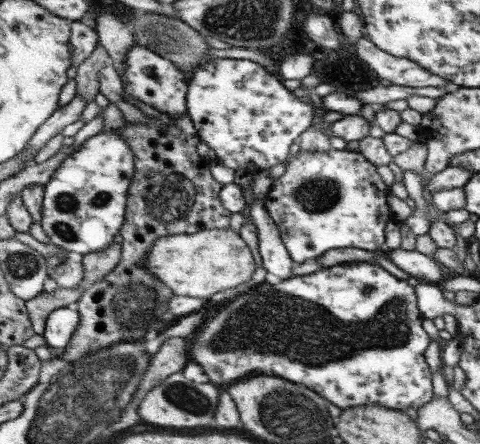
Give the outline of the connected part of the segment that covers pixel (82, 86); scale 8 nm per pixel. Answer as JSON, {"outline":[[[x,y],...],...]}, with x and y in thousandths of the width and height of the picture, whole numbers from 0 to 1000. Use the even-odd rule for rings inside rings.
{"outline":[[[204,101],[190,131],[179,131],[160,144],[156,207],[175,223],[179,234],[196,227],[196,214],[204,205],[200,164],[208,153],[217,153],[223,140],[219,110]]]}

